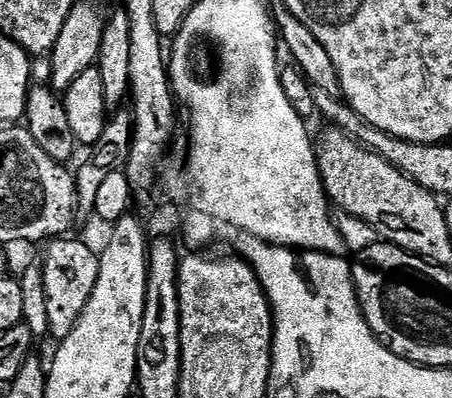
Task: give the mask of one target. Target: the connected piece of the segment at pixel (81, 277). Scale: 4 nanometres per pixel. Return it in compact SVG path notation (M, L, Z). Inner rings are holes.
M59 237L49 244L46 260L40 264L43 273L44 292L47 298L49 334L55 340L62 340L72 333L80 313L84 313L84 305L88 305L88 297L92 297L92 289L98 280L98 255L86 243L71 237Z

